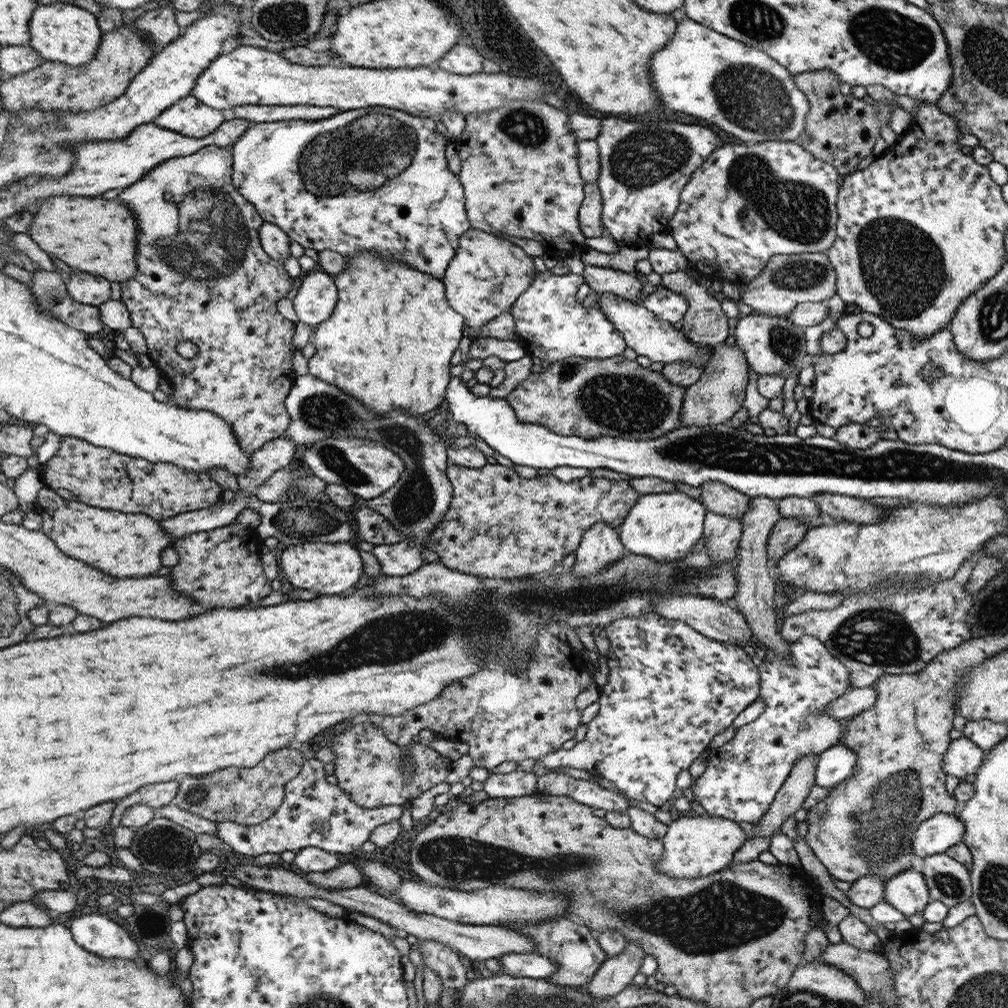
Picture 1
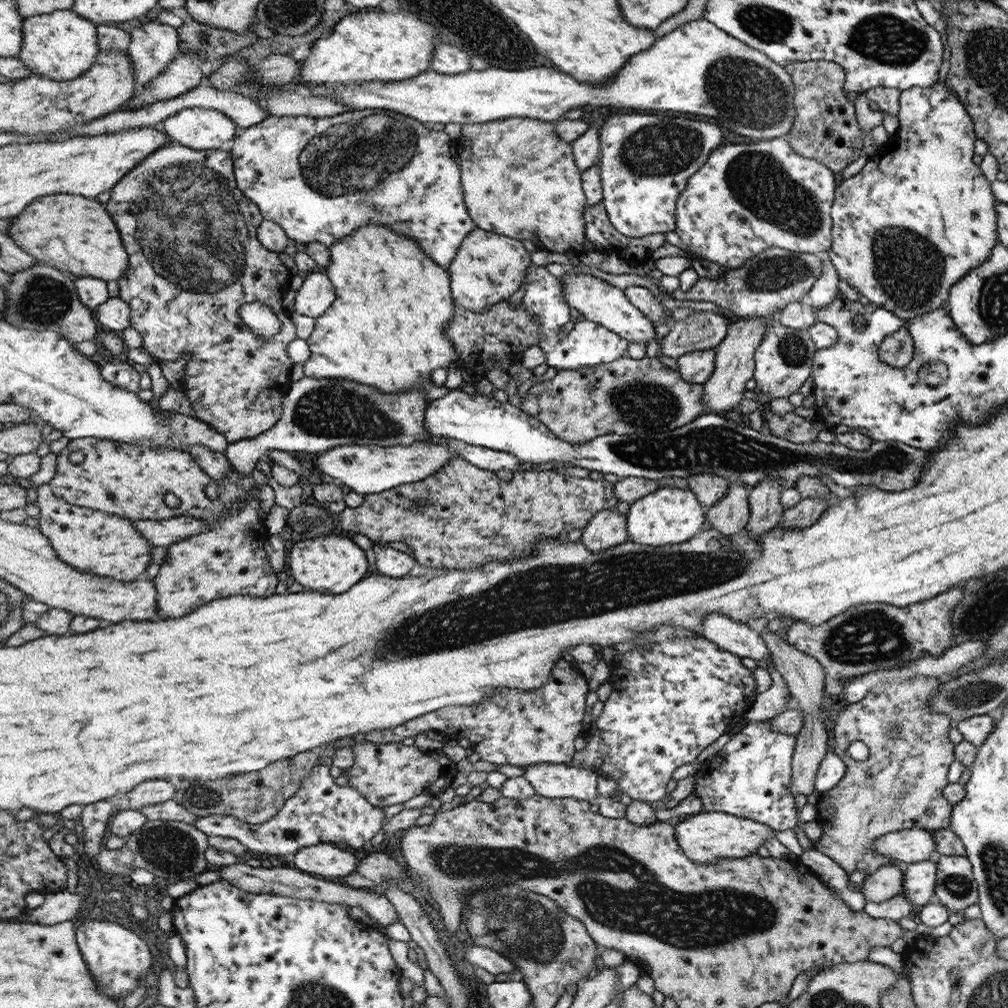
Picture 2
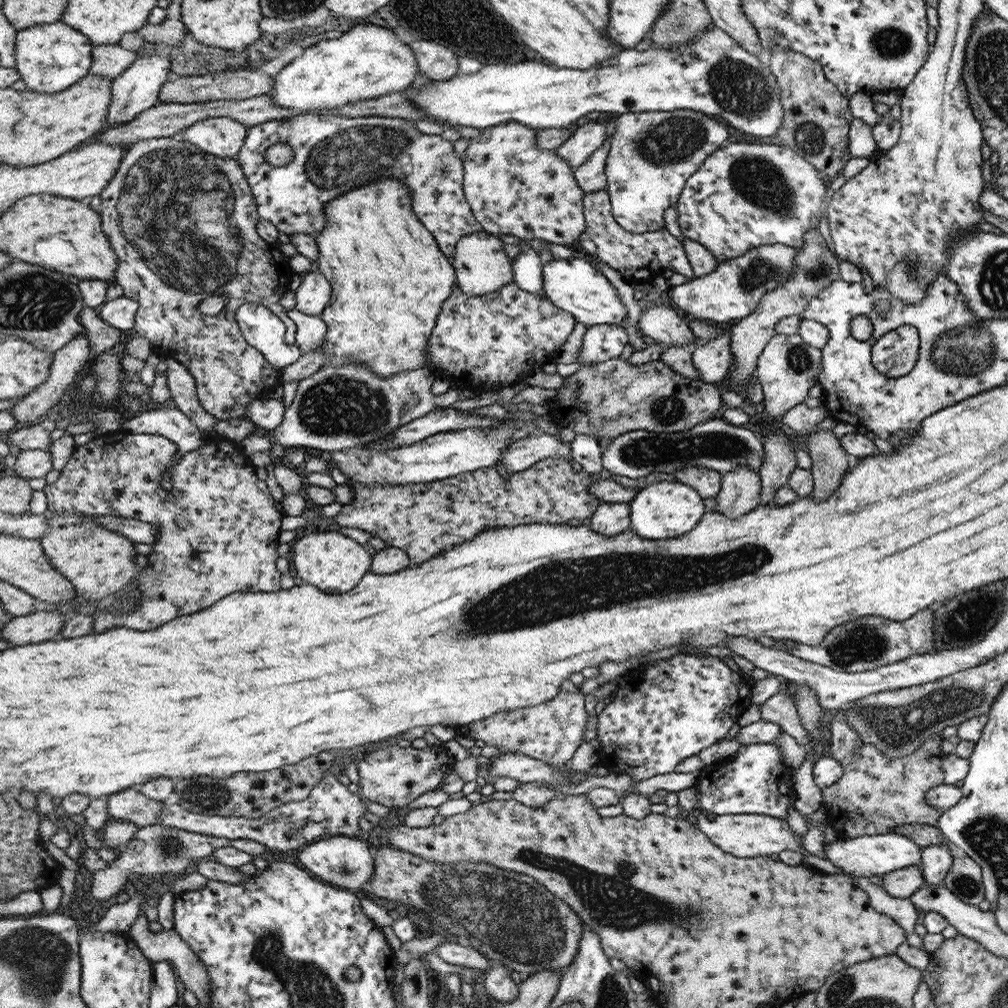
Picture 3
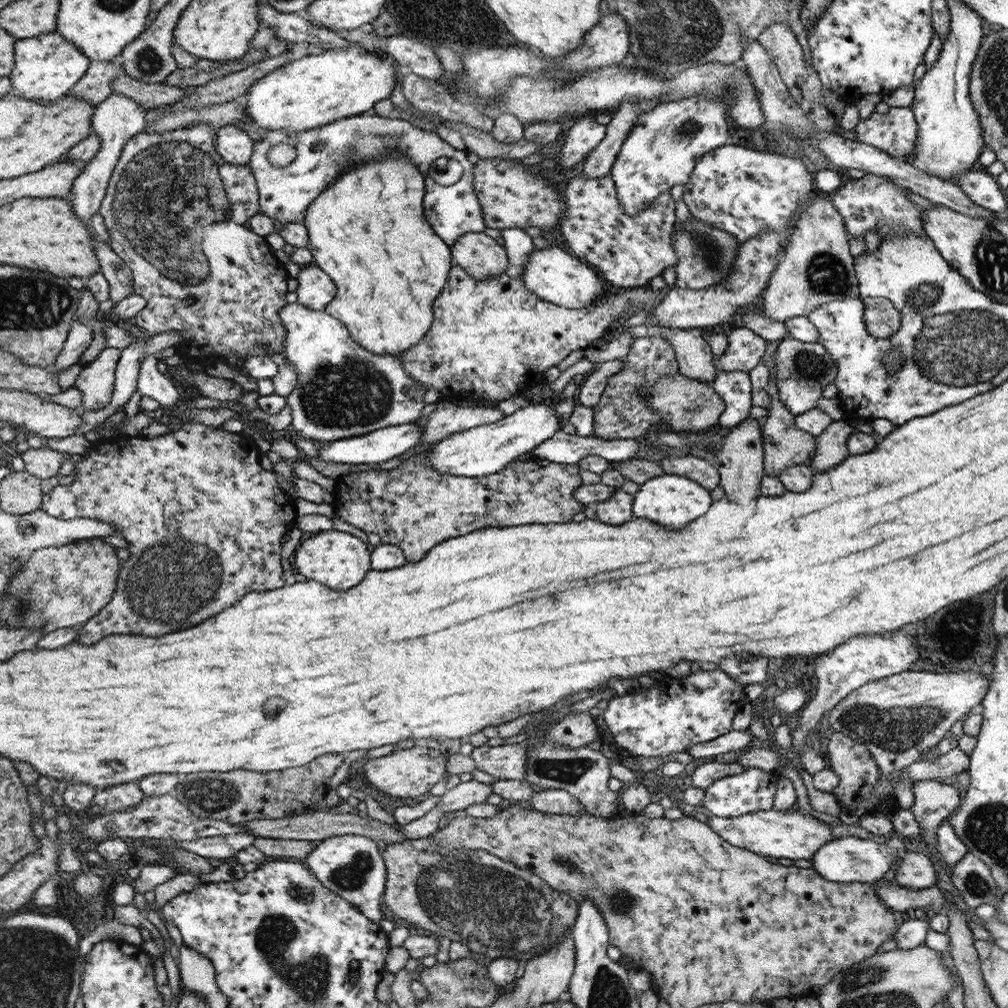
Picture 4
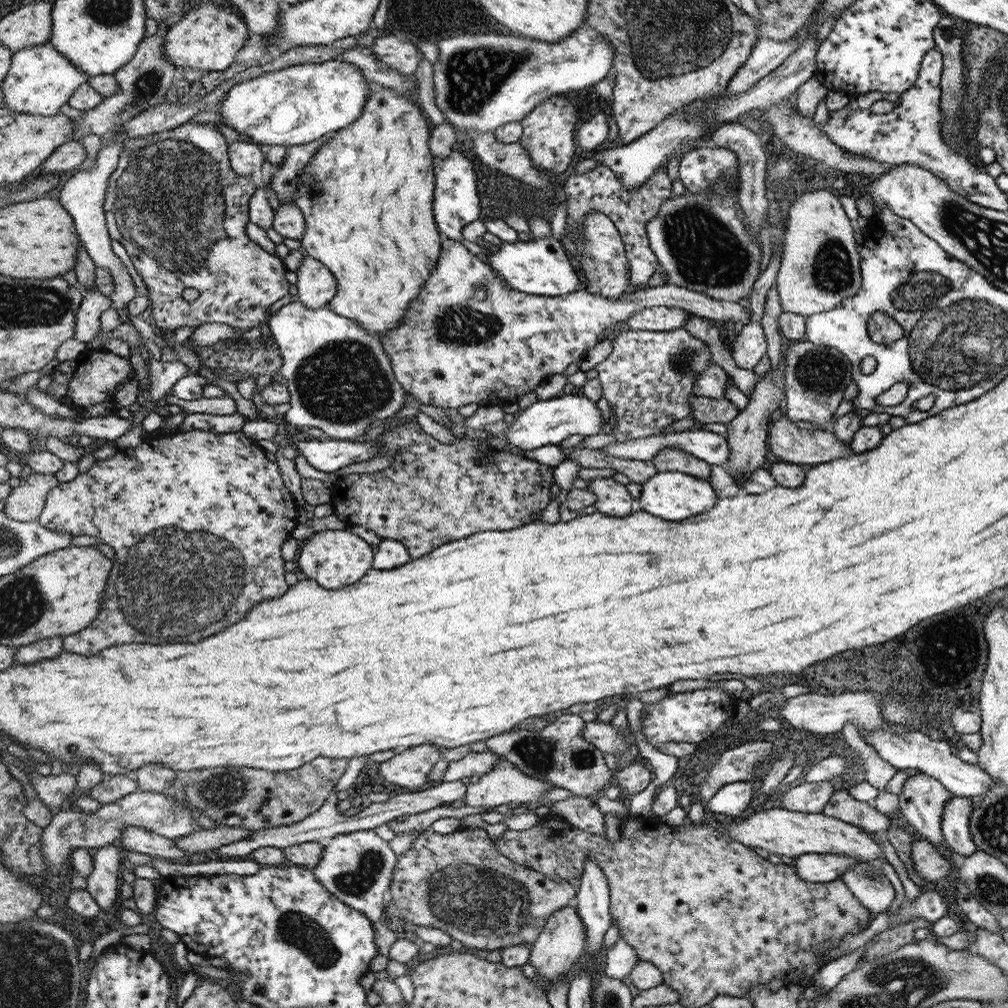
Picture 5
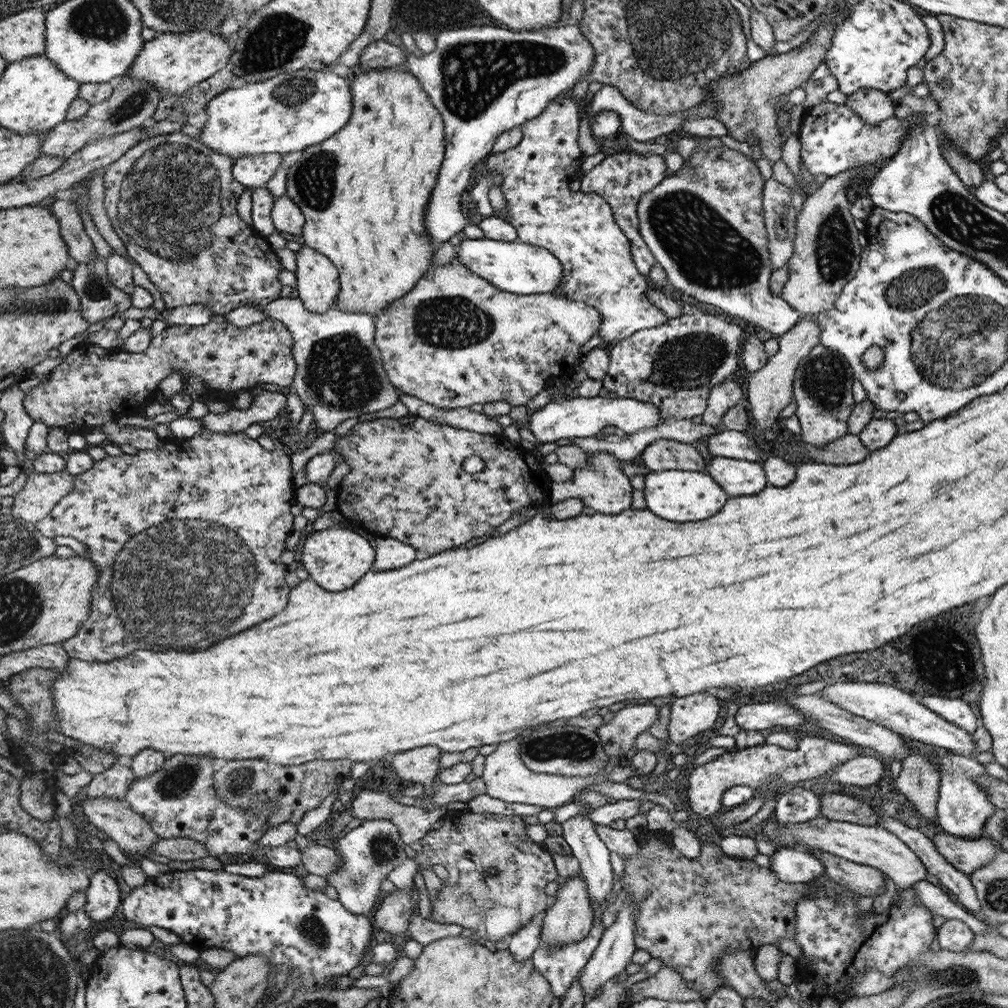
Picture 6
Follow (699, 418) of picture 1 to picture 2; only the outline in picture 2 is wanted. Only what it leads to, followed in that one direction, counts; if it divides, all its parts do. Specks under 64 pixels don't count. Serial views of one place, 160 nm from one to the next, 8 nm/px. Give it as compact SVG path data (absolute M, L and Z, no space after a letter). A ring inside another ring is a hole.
M778 314L765 317L746 318L745 321L730 323L727 328L727 334L722 343L714 348L715 370L713 375L702 384L702 404L705 412L714 414L726 414L728 411L738 409L746 392L746 382L753 378L755 370L754 353L756 348L762 343L766 325L772 325L777 322Z

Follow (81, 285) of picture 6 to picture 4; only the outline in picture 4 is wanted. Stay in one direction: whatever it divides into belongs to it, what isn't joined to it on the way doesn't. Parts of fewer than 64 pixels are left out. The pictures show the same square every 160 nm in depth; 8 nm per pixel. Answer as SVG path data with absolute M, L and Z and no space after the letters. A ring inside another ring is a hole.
M80 321L74 322L69 337L62 348L61 355L57 357L56 364L54 364L57 374L71 366L80 364L82 354L86 351L86 348L90 347L92 341L94 341L92 326L80 324Z

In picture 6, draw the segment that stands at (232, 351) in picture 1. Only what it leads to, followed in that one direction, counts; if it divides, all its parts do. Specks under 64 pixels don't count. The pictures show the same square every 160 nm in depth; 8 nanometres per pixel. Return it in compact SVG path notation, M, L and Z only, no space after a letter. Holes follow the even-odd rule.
M175 131L170 134L142 139L122 154L118 160L105 168L103 177L105 188L104 208L109 218L114 221L113 227L116 234L124 242L127 254L138 262L148 278L159 288L166 309L205 304L209 306L212 314L218 317L228 314L228 312L239 306L252 305L258 308L256 305L259 304L261 308L264 308L269 302L280 298L280 290L282 290L283 284L278 282L278 272L282 270L278 256L272 252L270 243L266 242L264 238L256 236L250 230L250 226L246 222L242 222L240 216L238 216L236 206L238 206L238 198L240 198L244 186L233 176L233 163L234 160L227 154L216 152L209 145L202 144L198 138Z

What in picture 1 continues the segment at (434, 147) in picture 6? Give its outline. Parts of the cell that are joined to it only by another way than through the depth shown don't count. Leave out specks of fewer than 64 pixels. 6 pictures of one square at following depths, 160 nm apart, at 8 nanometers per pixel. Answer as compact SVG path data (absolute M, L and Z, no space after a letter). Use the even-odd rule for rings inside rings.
M372 251L357 252L345 261L345 269L334 277L341 291L338 306L325 323L315 328L309 341L316 350L308 362L309 375L340 387L379 415L390 411L432 415L432 410L442 404L451 381L450 358L464 328L461 313L449 304L443 280Z

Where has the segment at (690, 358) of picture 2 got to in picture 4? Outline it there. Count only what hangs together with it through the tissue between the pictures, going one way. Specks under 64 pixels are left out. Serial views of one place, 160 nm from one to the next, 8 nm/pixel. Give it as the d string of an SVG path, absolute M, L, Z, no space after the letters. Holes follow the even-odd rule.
M734 329L728 336L729 345L725 353L717 358L713 356L717 372L752 371L762 362L767 342L750 329Z

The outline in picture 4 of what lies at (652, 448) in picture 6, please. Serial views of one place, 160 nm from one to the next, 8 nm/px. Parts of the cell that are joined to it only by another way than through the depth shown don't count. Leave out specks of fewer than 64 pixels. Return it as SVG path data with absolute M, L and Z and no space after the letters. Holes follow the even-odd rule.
M674 453L661 460L660 466L665 474L690 477L690 480L697 481L699 485L711 491L721 482L716 466L699 456Z

